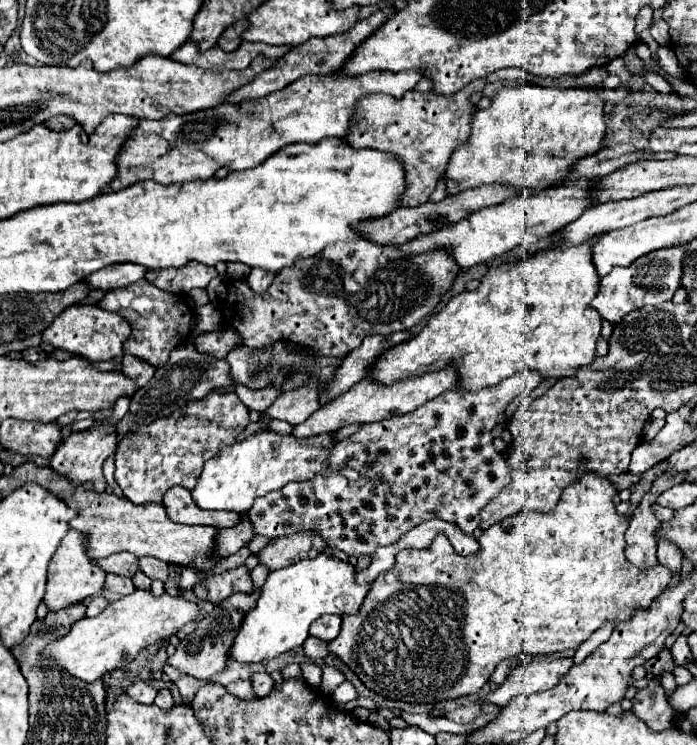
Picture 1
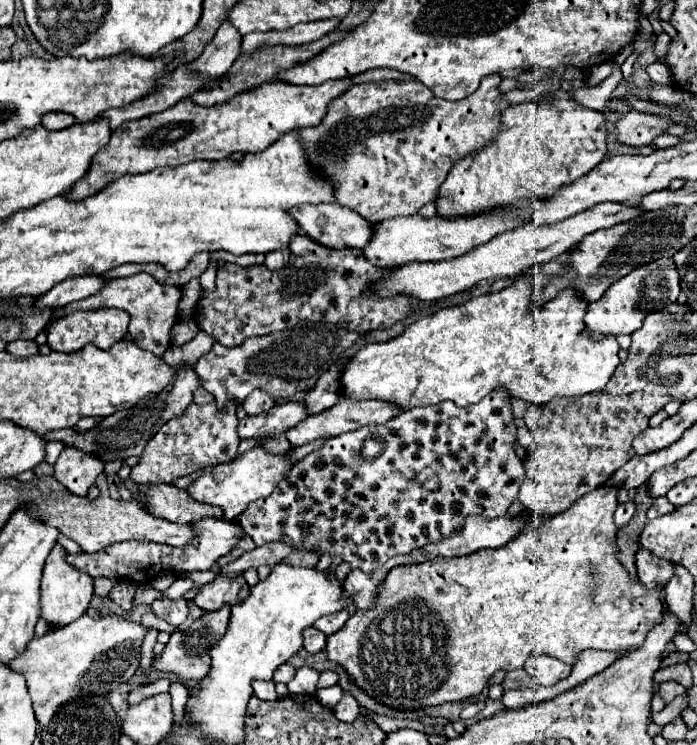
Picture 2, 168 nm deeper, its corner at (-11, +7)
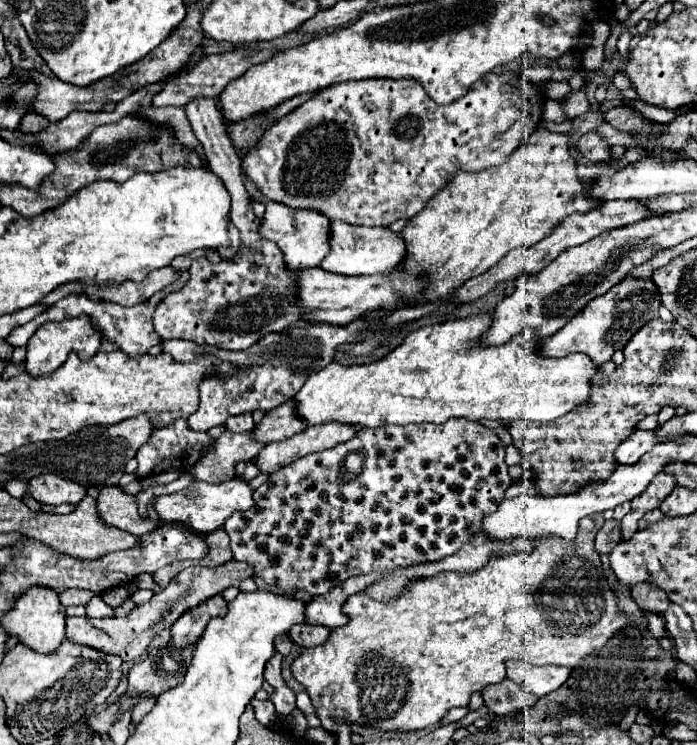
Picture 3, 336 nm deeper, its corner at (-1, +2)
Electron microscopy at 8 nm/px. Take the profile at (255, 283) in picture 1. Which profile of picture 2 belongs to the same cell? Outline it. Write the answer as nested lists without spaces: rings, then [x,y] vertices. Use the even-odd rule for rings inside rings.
[[[272,251],[272,253],[266,255],[264,267],[268,267],[270,271],[282,271],[282,267],[288,265],[288,259],[290,259],[290,253],[284,253],[284,251]]]

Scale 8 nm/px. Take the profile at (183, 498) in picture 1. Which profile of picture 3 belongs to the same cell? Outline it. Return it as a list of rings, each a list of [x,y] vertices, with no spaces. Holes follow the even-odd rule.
[[[118,486],[102,488],[96,498],[96,508],[104,524],[110,524],[124,532],[142,536],[142,534],[150,534],[156,528],[154,520],[140,518],[134,496],[124,494]]]

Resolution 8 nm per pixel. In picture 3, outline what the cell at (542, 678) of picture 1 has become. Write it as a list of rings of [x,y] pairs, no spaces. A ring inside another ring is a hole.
[[[506,660],[506,678],[514,680],[524,690],[544,696],[556,688],[560,688],[572,672],[571,668],[564,666],[540,666],[528,668],[524,660]]]

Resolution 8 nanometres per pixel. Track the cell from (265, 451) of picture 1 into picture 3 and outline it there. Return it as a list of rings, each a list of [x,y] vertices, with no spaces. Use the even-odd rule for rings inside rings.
[[[228,480],[224,484],[208,484],[208,482],[190,482],[186,488],[180,492],[160,496],[154,502],[154,508],[158,512],[158,518],[162,522],[180,522],[188,528],[192,528],[196,534],[208,534],[220,526],[238,510],[244,512],[254,506],[252,498],[252,488],[244,480]]]

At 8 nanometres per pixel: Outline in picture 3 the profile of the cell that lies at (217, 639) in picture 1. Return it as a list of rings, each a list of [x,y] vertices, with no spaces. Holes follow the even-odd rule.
[[[170,644],[150,650],[148,658],[134,664],[126,674],[126,680],[128,680],[126,696],[156,698],[158,694],[178,686],[192,660],[192,652],[194,652],[194,646],[170,648]]]

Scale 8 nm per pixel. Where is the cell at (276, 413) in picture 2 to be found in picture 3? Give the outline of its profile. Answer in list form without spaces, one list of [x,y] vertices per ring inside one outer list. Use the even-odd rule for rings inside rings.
[[[224,430],[224,434],[214,440],[214,448],[210,448],[210,452],[206,452],[206,456],[202,456],[202,460],[198,460],[198,464],[194,464],[188,474],[194,480],[214,484],[232,480],[234,466],[238,462],[250,462],[262,448],[264,444],[258,444],[252,438],[252,432],[234,434],[230,430]]]

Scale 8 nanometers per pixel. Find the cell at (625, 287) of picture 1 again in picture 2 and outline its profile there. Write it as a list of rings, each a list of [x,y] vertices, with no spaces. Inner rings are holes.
[[[672,257],[658,259],[656,263],[646,263],[644,267],[636,267],[624,279],[618,279],[608,287],[608,291],[594,303],[588,305],[588,313],[584,317],[586,331],[592,337],[602,335],[620,335],[620,333],[634,333],[642,327],[642,319],[646,313],[664,309],[662,305],[674,303],[680,295],[680,277],[676,271],[676,263]]]

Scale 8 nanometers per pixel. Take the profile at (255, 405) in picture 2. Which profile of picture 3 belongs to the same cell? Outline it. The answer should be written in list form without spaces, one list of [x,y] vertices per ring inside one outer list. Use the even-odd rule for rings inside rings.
[[[240,414],[240,416],[230,416],[226,420],[226,428],[232,432],[250,432],[254,428],[252,414]]]

